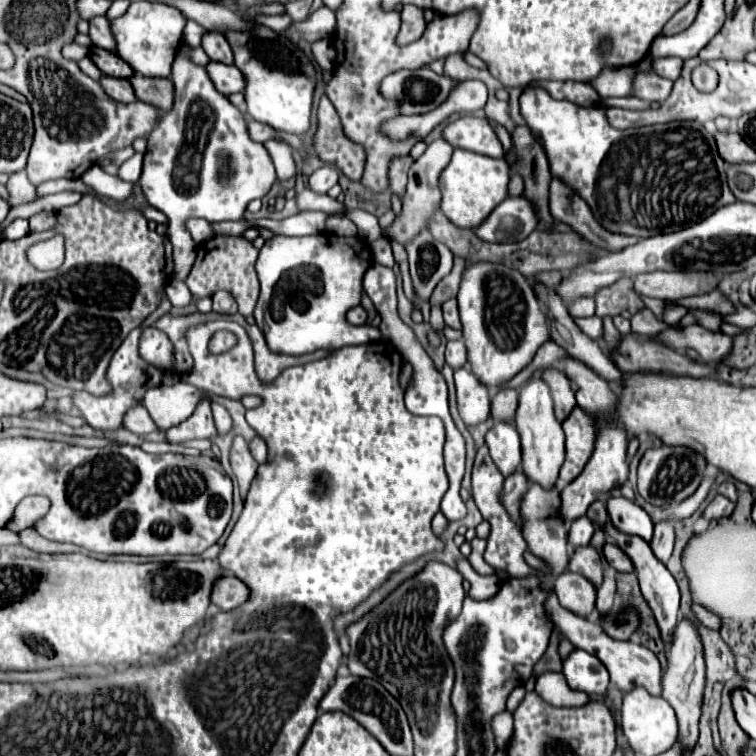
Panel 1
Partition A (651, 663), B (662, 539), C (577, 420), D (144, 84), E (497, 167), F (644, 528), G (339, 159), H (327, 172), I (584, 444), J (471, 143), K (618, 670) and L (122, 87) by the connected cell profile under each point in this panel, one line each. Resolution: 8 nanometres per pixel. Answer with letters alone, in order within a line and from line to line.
A K
B
C I
D
E
F
G
H
J
L

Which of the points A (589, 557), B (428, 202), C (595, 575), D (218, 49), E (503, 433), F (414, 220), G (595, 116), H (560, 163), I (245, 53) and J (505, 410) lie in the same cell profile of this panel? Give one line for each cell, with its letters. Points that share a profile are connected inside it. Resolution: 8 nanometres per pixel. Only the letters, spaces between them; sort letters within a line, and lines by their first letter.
A C
B F
D
E
G H
I
J

